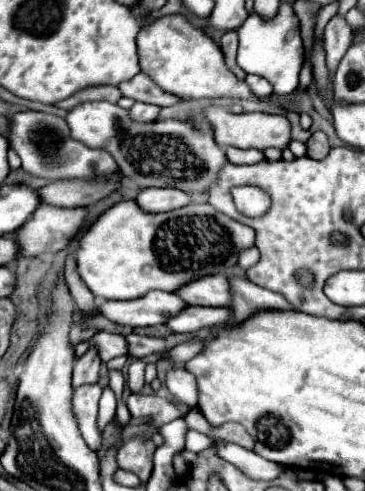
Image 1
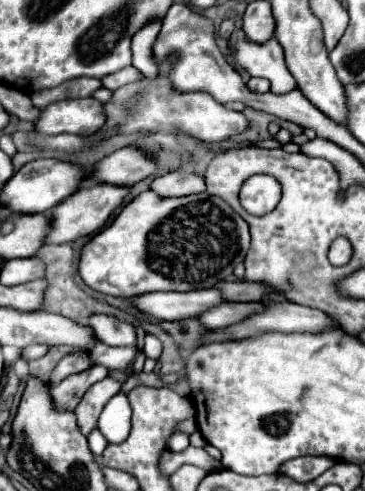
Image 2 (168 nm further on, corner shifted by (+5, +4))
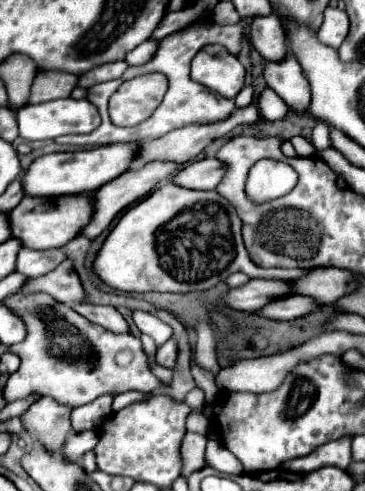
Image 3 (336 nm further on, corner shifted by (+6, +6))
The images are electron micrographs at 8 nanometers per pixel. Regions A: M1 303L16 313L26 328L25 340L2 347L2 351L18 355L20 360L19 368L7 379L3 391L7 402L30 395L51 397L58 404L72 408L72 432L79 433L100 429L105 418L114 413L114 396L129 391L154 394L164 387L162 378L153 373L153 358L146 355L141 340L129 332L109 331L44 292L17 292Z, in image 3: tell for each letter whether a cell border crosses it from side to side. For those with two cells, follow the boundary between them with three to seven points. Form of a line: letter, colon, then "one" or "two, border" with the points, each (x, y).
A: two, border (114, 395), (105, 394), (81, 406), (72, 408)

